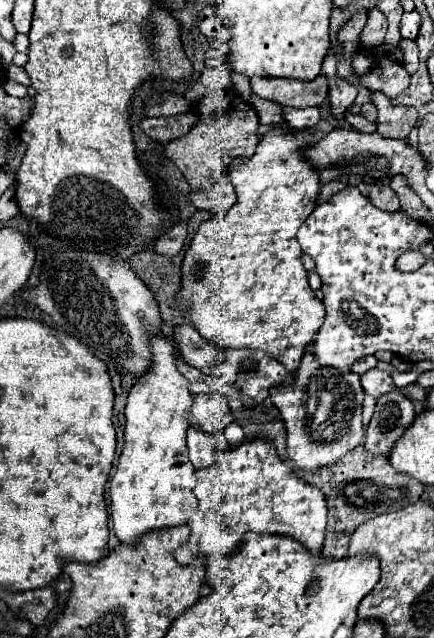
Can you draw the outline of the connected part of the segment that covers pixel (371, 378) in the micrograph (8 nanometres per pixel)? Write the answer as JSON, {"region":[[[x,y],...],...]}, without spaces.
{"region":[[[369,370],[361,376],[361,384],[363,384],[363,390],[375,398],[379,398],[381,394],[387,394],[395,388],[393,380],[391,380],[391,374],[389,372],[383,372],[383,370]]]}

